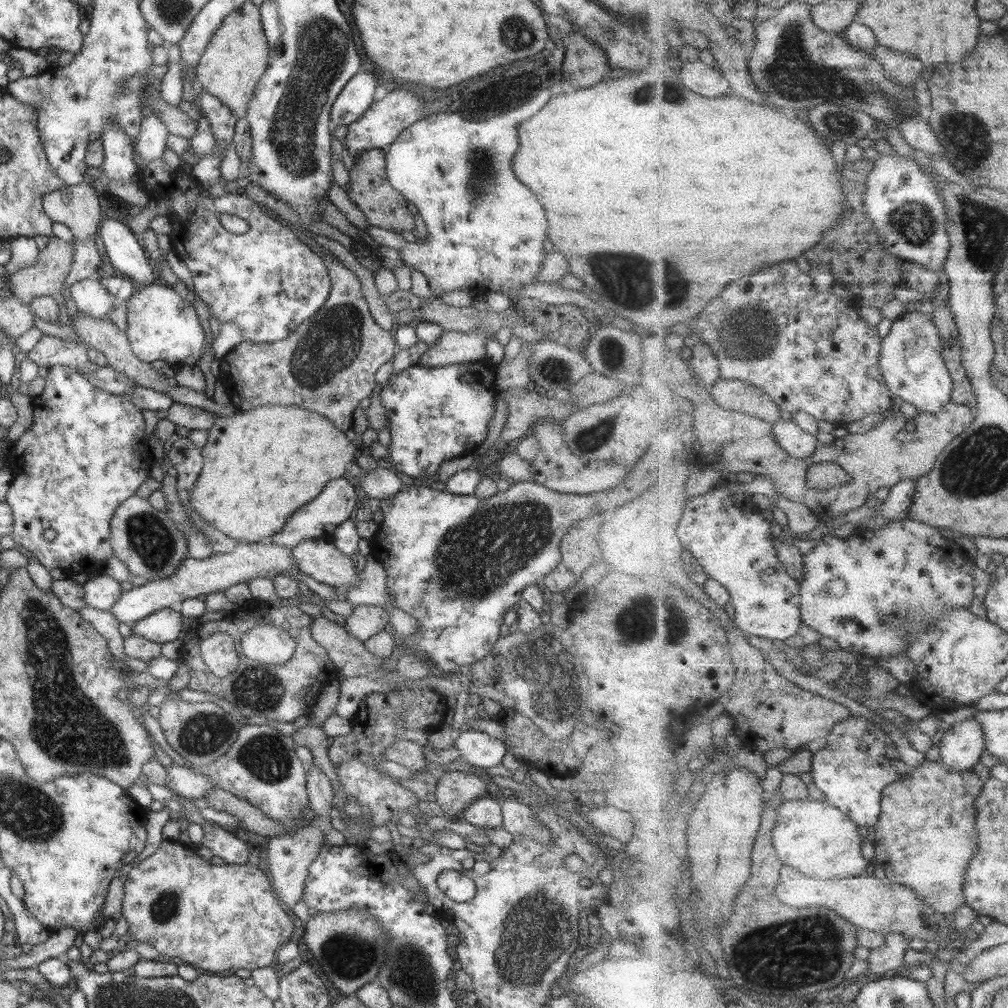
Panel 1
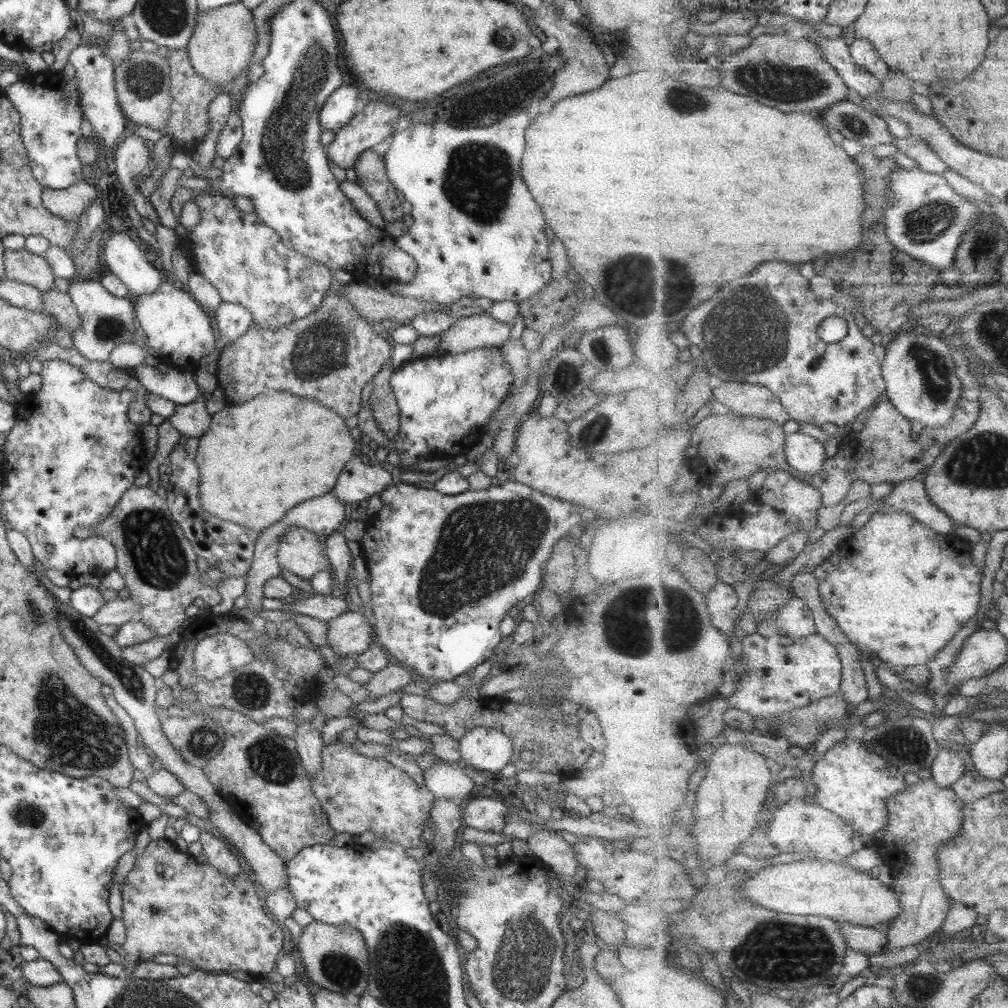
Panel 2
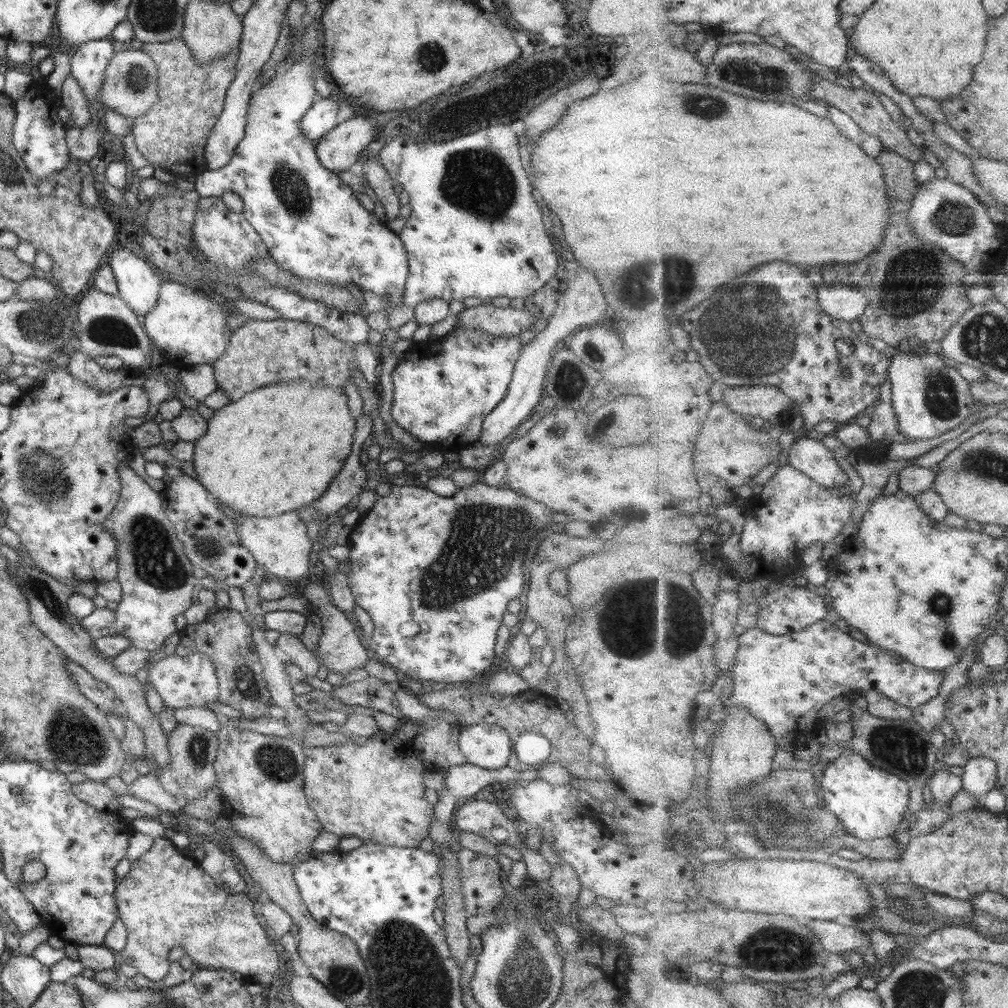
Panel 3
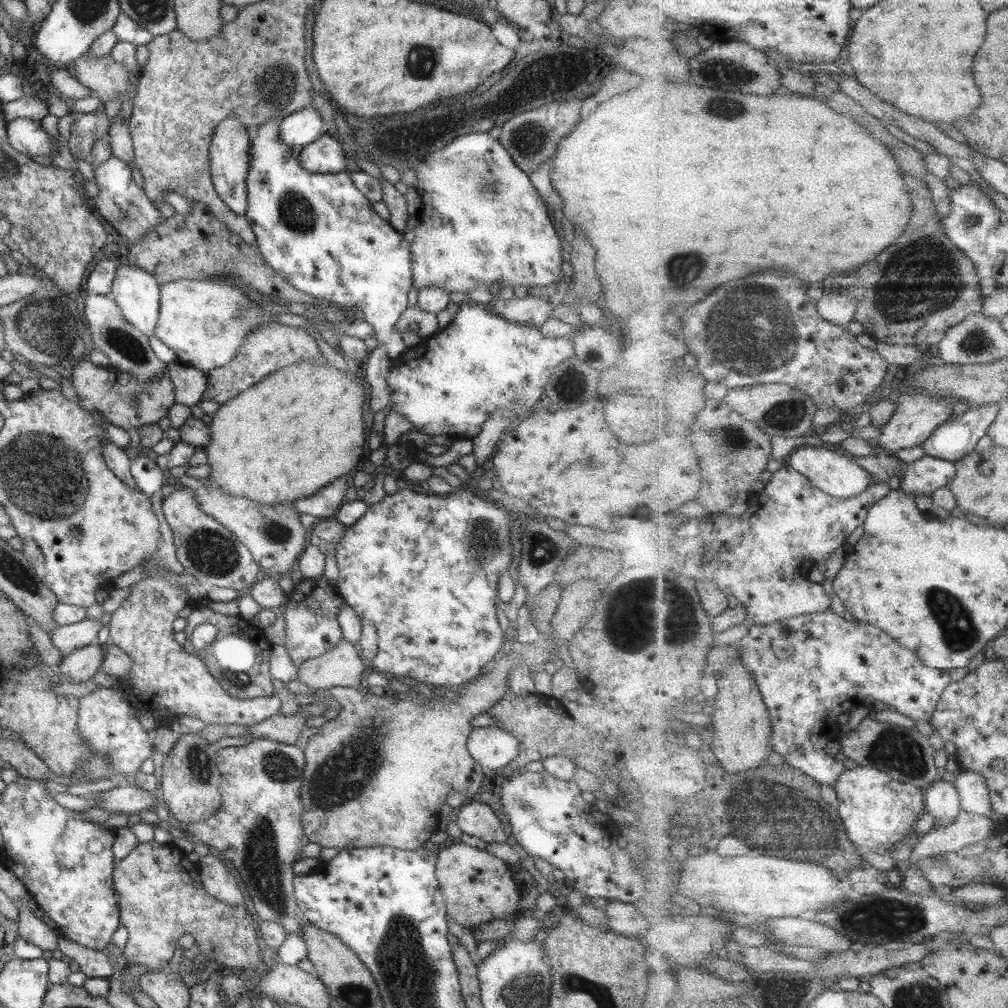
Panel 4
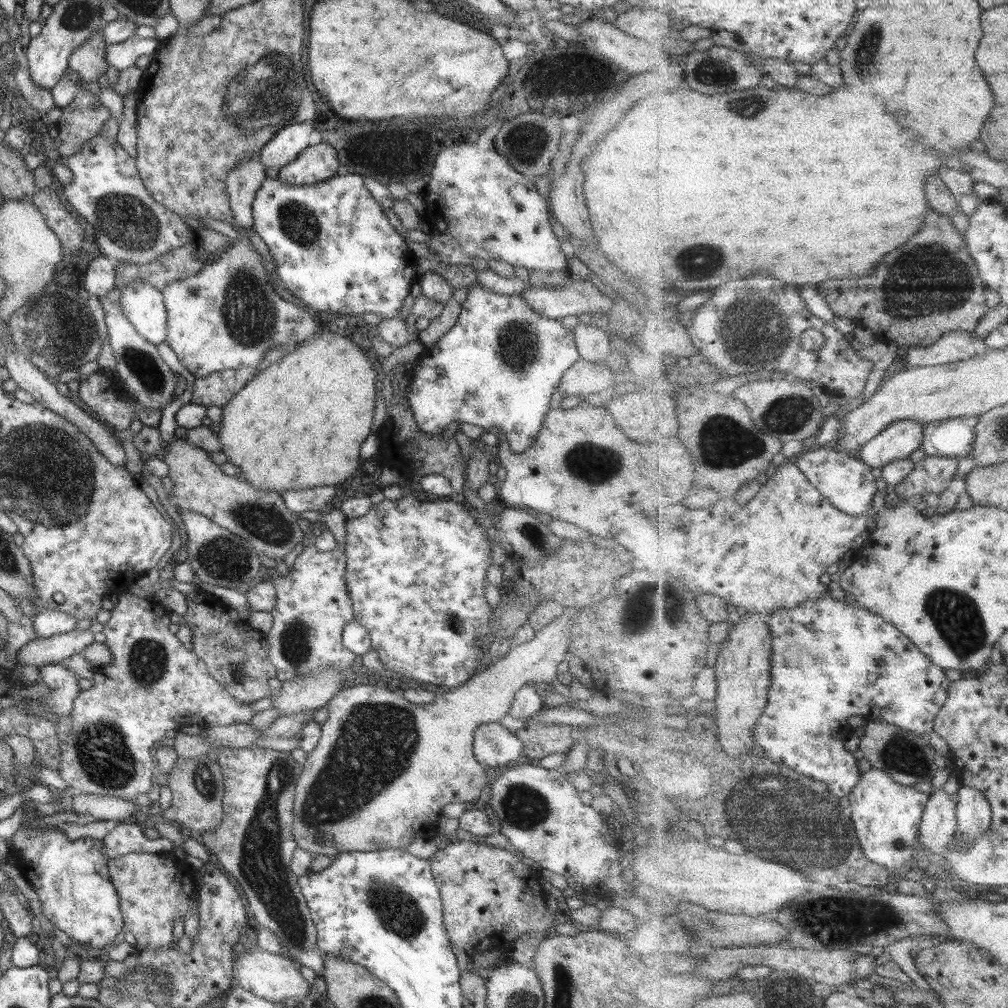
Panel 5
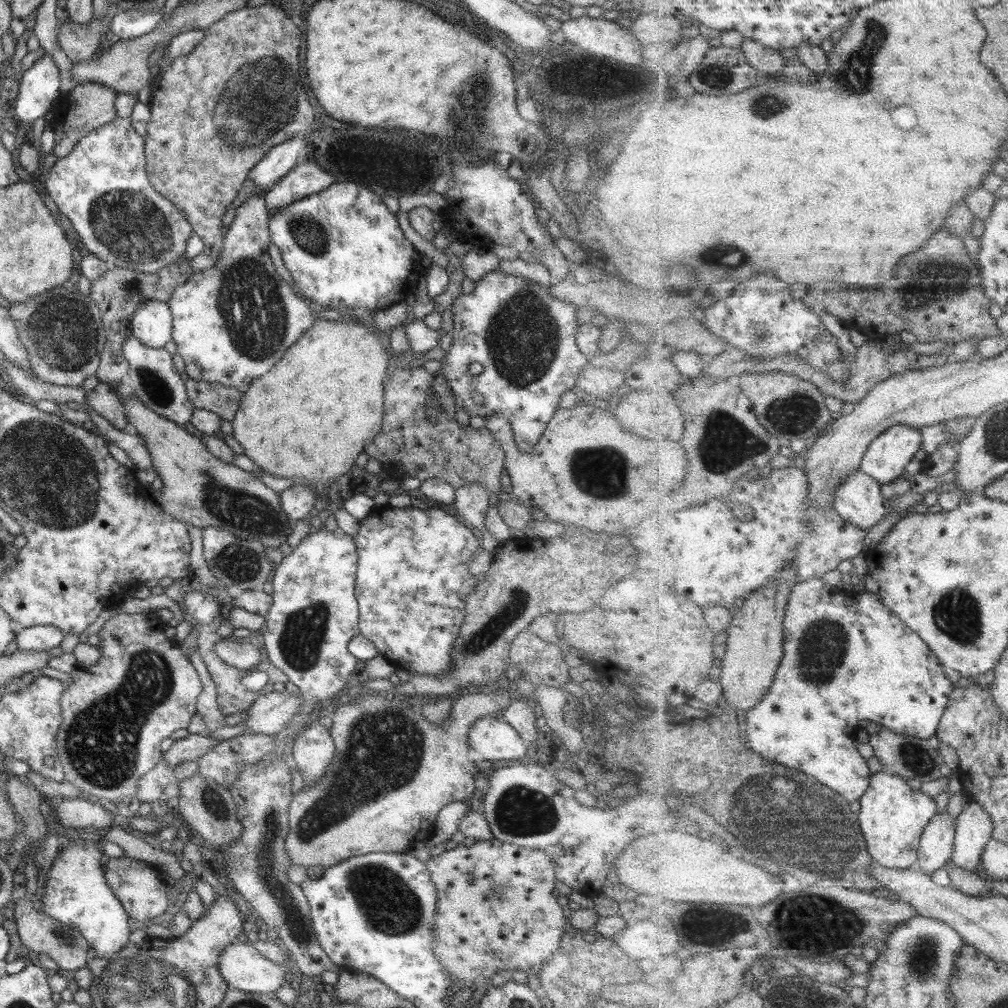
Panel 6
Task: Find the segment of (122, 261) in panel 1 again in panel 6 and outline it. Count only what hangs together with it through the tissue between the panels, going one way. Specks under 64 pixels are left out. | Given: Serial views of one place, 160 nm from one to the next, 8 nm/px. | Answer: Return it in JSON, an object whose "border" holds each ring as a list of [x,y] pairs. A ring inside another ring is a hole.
{"border":[[[143,301],[132,314],[133,336],[149,348],[163,348],[171,338],[172,316],[166,302]]]}

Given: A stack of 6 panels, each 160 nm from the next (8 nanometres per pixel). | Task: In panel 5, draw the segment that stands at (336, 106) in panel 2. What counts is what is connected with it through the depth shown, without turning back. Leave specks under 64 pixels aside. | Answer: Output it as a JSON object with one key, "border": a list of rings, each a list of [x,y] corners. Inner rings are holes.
{"border":[[[291,124],[281,128],[258,152],[257,156],[264,170],[285,166],[309,147],[309,136],[313,132],[309,124]]]}

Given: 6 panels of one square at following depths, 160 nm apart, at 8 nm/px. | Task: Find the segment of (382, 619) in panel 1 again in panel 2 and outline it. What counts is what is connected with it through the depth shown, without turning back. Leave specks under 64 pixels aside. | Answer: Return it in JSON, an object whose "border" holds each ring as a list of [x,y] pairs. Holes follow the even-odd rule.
{"border":[[[353,608],[329,621],[327,646],[338,656],[357,656],[373,642],[371,626],[366,618]]]}

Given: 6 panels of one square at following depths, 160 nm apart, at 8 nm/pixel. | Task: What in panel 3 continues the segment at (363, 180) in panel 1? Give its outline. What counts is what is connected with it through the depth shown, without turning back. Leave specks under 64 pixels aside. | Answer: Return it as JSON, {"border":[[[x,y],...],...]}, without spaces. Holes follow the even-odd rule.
{"border":[[[366,159],[362,165],[362,178],[375,193],[376,198],[381,202],[385,220],[388,224],[399,215],[401,203],[398,196],[392,189],[391,180],[388,173],[382,168],[380,162],[375,159]]]}

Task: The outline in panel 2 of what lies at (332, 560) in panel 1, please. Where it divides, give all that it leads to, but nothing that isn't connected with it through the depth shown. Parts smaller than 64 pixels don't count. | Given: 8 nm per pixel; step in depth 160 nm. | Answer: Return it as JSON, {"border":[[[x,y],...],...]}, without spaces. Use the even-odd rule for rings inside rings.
{"border":[[[290,526],[286,532],[280,536],[279,548],[277,551],[277,560],[279,566],[283,566],[293,572],[295,576],[299,576],[303,580],[310,580],[315,572],[321,570],[330,571],[329,561],[324,555],[324,546],[321,545],[317,539],[318,535],[309,532],[298,526]]]}

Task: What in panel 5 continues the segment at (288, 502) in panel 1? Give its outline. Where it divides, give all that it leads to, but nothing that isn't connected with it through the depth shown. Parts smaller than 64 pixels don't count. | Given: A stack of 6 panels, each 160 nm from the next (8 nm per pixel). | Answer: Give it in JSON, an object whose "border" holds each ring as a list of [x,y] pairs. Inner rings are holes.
{"border":[[[328,329],[318,330],[315,338],[307,345],[297,344],[275,363],[259,371],[222,409],[219,431],[216,433],[220,450],[227,458],[226,462],[239,468],[239,473],[234,477],[246,480],[259,492],[279,495],[286,490],[341,483],[358,467],[361,443],[373,433],[370,428],[376,373],[368,358],[355,343]]]}

